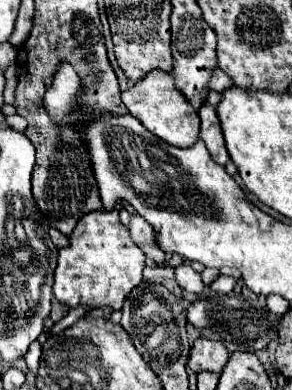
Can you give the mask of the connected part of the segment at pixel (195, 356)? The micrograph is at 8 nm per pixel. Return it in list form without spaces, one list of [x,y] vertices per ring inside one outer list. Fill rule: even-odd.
[[[200,337],[194,341],[188,357],[188,367],[194,373],[200,371],[214,371],[220,373],[228,361],[228,349],[220,341],[212,341],[206,337]],[[222,347],[222,349],[220,349]],[[222,365],[222,369],[220,369]]]

